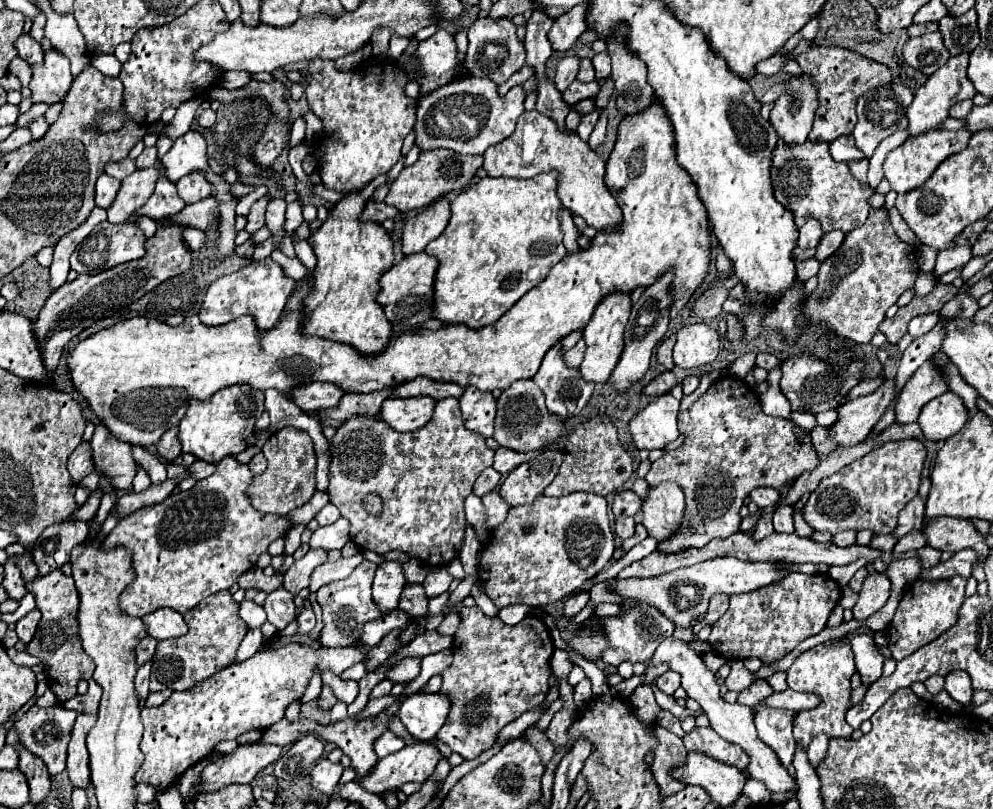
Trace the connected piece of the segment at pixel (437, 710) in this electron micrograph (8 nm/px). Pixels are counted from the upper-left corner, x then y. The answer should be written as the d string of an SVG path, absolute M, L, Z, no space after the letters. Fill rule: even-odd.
M430 693L430 695L414 695L408 697L398 711L404 727L418 741L430 741L436 737L440 727L444 725L450 711L450 703L446 695Z

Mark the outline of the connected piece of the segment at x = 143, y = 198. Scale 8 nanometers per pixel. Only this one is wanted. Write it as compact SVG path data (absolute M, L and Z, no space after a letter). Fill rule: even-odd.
M156 163L152 169L134 171L124 179L114 203L108 207L110 223L126 223L148 201L148 197L154 191L158 167L160 163Z

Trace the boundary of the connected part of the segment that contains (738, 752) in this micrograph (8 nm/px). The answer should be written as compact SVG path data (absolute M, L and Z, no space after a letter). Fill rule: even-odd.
M694 727L690 733L684 735L684 747L688 751L696 751L696 753L704 753L716 761L722 761L726 765L732 765L736 769L746 769L748 765L748 757L746 753L742 753L742 747L722 739L712 727Z

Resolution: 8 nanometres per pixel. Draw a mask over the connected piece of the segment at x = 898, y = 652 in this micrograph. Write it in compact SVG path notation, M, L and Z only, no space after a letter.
M954 575L950 579L940 579L940 581L918 579L902 595L898 609L894 613L894 619L888 627L888 637L890 637L888 649L896 661L900 661L900 659L912 655L914 651L918 651L920 647L928 645L930 641L934 641L938 635L942 635L956 623L958 611L964 603L964 587L966 587L966 579L962 579L958 575Z

